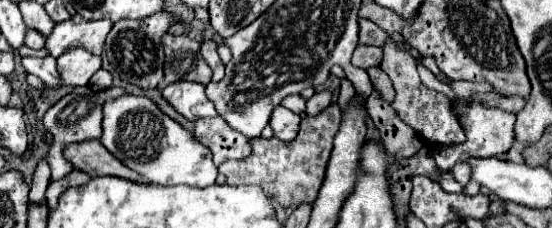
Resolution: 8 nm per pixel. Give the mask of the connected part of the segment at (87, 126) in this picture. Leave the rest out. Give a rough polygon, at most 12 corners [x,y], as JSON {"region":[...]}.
{"region":[[74,87],[46,111],[52,179],[74,171],[68,145],[102,137],[102,105],[124,93]]}

